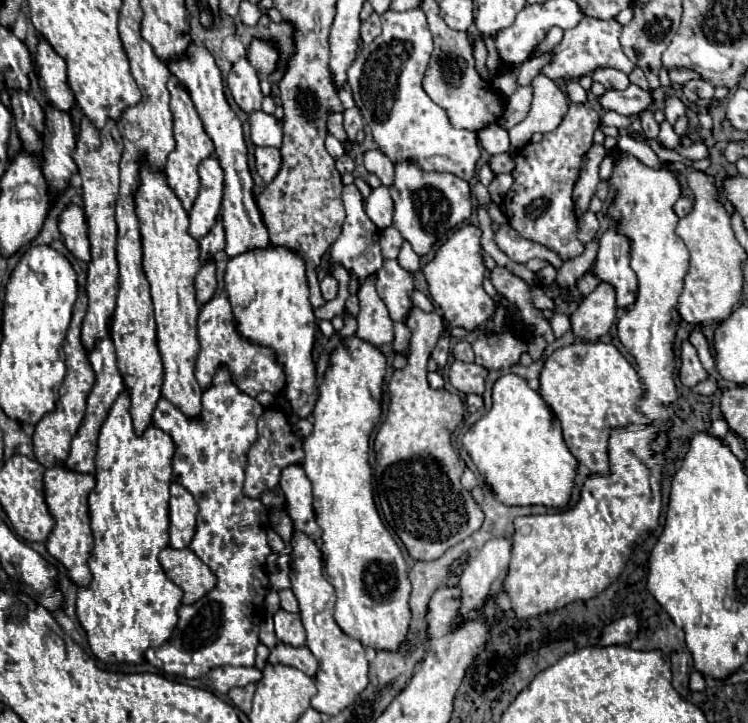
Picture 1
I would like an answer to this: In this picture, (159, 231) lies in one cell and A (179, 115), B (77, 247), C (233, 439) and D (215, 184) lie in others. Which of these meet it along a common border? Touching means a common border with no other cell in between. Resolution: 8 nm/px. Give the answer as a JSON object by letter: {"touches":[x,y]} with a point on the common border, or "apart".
{"A":{"touches":[174,191]},"B":"apart","C":{"touches":[181,410]},"D":{"touches":[188,228]}}

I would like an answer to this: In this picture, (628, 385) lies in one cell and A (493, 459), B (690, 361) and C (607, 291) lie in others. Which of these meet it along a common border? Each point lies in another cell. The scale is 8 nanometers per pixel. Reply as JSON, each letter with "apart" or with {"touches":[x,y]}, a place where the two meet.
{"A":{"touches":[560,426]},"B":"apart","C":{"touches":[589,341]}}

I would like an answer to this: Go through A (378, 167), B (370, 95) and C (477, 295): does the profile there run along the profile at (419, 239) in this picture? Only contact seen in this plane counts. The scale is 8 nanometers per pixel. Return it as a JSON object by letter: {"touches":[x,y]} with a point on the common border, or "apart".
{"A":{"touches":[394,175]},"B":{"touches":[432,170]},"C":{"touches":[453,230]}}

